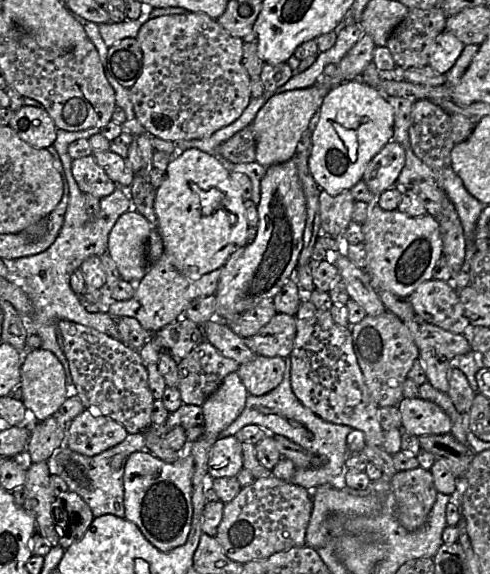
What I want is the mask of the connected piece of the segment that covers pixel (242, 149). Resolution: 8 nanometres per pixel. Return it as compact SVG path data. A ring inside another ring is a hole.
M252 124L222 143L220 154L231 163L242 164L256 161L256 138Z

